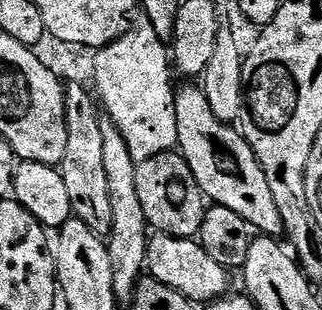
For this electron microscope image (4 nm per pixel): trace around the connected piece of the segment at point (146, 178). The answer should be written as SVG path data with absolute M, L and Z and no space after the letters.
M178 150L166 151L157 157L142 160L136 166L137 197L145 209L148 224L156 232L178 239L195 239L203 224L205 196L193 177L193 169Z

